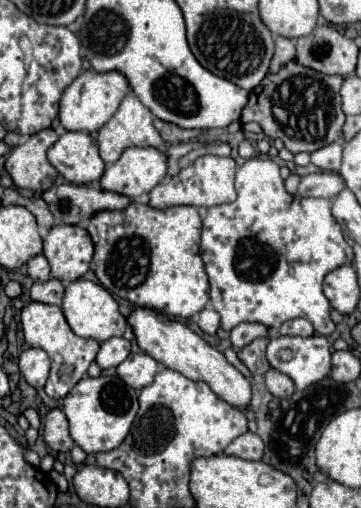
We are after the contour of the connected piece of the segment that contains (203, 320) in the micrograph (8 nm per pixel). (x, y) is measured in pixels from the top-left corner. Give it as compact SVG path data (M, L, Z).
M205 308L205 310L199 312L197 324L205 334L215 334L217 328L219 328L219 314L215 310L211 310L211 308Z

